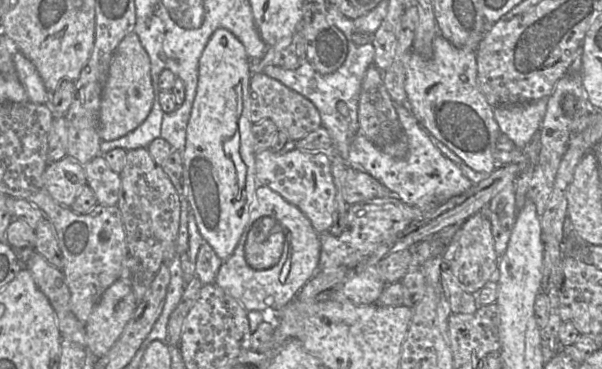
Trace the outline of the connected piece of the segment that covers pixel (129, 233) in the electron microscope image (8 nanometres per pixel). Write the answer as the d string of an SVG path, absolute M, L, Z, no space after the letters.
M146 148L127 151L126 164L119 175L121 189L117 207L122 215L128 253L155 274L164 262L164 253L174 246L178 237L181 217L179 195L168 175Z

